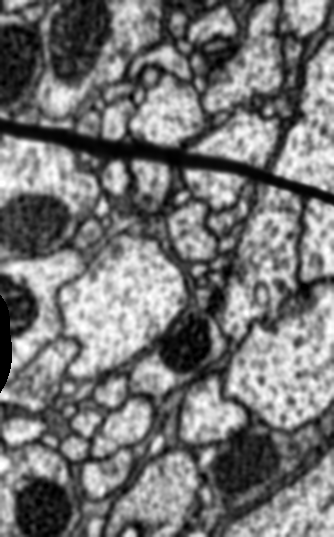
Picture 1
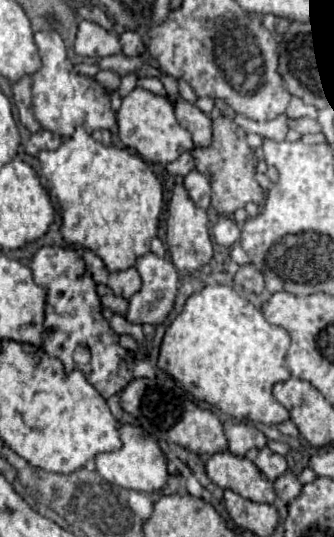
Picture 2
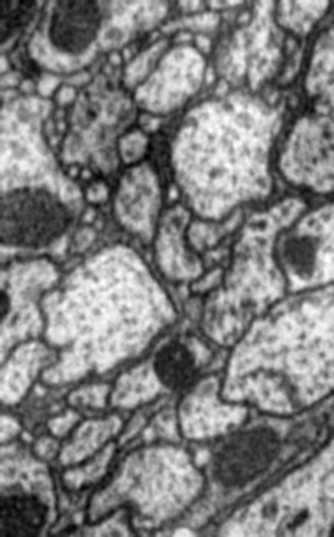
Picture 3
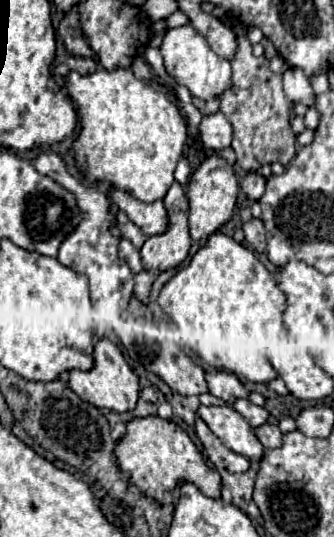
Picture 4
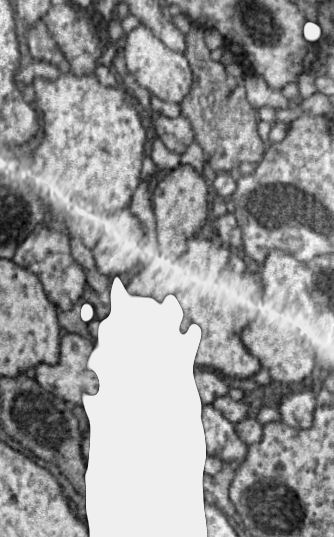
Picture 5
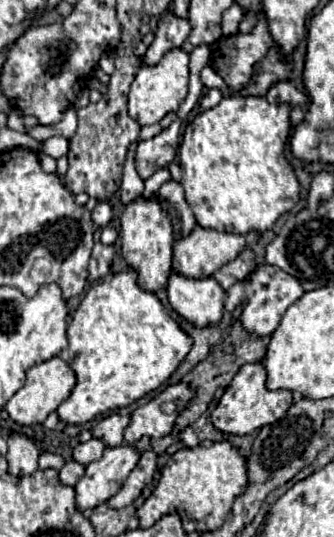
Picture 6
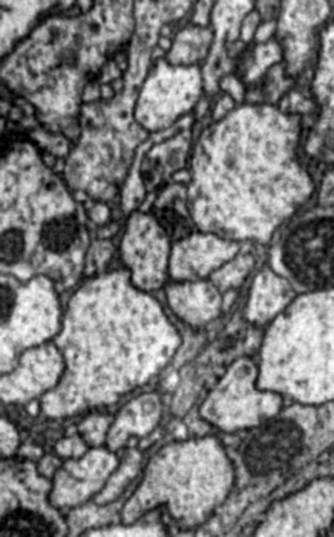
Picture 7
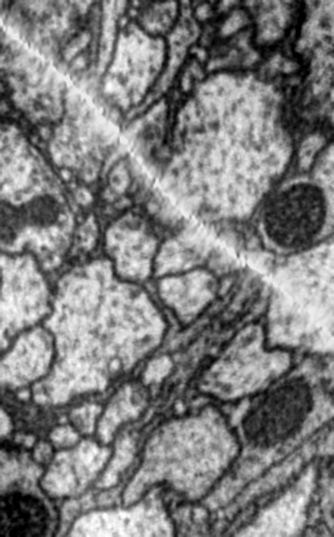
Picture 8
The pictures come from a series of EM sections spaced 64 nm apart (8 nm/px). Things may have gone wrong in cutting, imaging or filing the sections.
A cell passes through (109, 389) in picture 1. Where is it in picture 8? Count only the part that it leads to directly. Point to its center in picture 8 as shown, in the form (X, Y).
(84, 417)

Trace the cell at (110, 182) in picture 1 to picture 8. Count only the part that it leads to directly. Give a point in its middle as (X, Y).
(84, 198)

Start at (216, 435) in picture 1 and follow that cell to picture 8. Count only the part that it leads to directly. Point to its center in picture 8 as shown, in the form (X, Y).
(242, 370)

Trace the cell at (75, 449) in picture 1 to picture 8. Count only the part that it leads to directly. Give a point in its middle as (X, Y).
(42, 453)

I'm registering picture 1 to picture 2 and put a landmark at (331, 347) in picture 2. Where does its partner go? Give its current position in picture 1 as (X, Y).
(14, 316)

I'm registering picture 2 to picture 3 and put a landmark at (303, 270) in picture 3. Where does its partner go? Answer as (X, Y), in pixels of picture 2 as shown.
(28, 320)

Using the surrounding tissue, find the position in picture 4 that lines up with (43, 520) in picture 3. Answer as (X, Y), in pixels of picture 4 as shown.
(265, 501)

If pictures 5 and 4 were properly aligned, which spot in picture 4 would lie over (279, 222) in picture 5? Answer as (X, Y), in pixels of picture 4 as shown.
(304, 236)

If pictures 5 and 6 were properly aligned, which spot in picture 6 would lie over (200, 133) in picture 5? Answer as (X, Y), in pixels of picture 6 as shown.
(124, 154)

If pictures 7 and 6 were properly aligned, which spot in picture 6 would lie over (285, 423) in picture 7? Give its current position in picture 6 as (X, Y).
(300, 414)

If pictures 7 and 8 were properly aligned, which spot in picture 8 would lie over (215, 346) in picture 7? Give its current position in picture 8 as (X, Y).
(213, 324)

